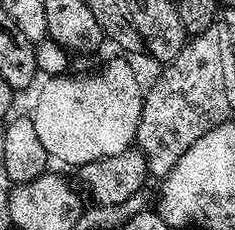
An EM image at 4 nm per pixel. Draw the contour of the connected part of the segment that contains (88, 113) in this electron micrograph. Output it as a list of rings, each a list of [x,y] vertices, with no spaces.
[[[121,58],[107,63],[102,70],[97,70],[94,74],[77,74],[74,78],[50,77],[46,86],[38,92],[31,117],[35,124],[35,133],[39,140],[43,140],[43,148],[47,148],[50,159],[57,161],[58,158],[70,168],[76,168],[103,156],[115,156],[115,152],[123,152],[134,145],[137,125],[141,119],[143,86],[137,83],[132,64],[124,62],[129,60]]]

